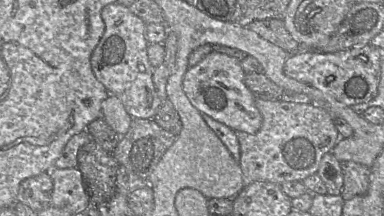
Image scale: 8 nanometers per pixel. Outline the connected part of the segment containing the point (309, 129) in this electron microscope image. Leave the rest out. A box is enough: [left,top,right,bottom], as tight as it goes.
[235,98,340,185]

